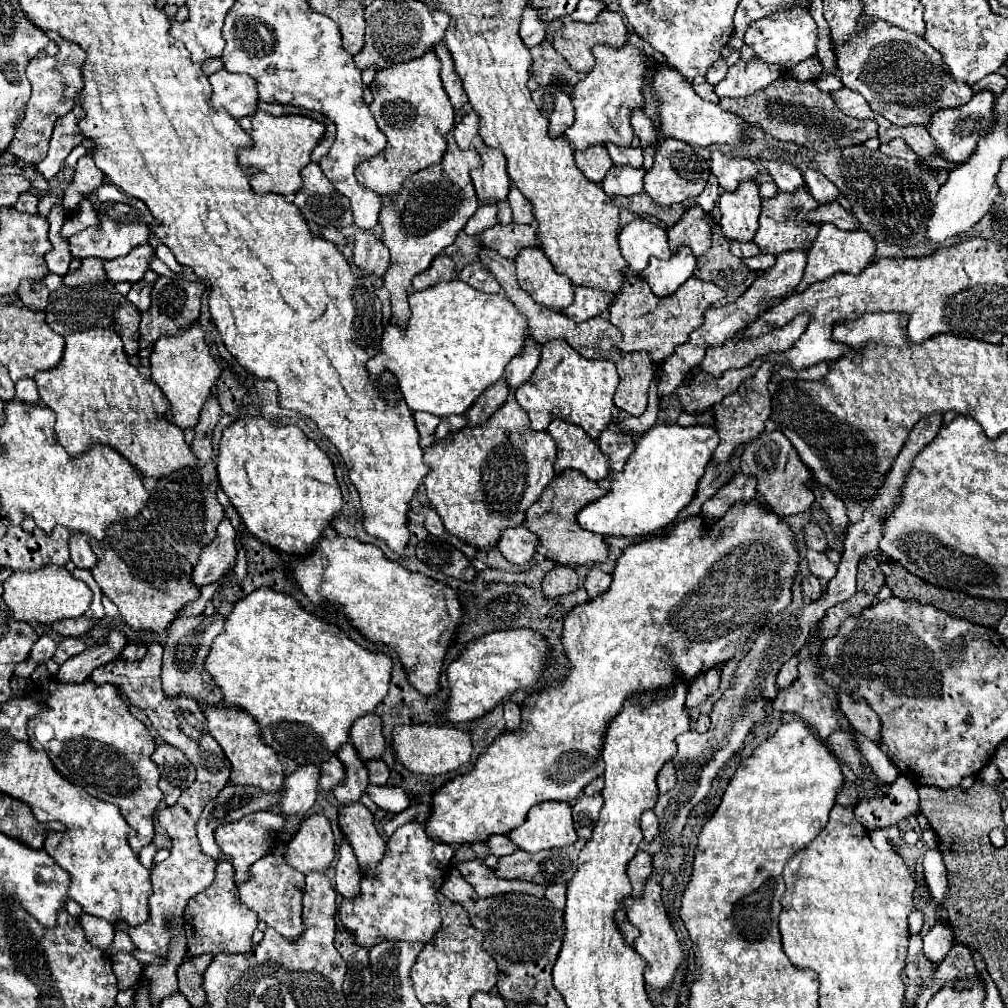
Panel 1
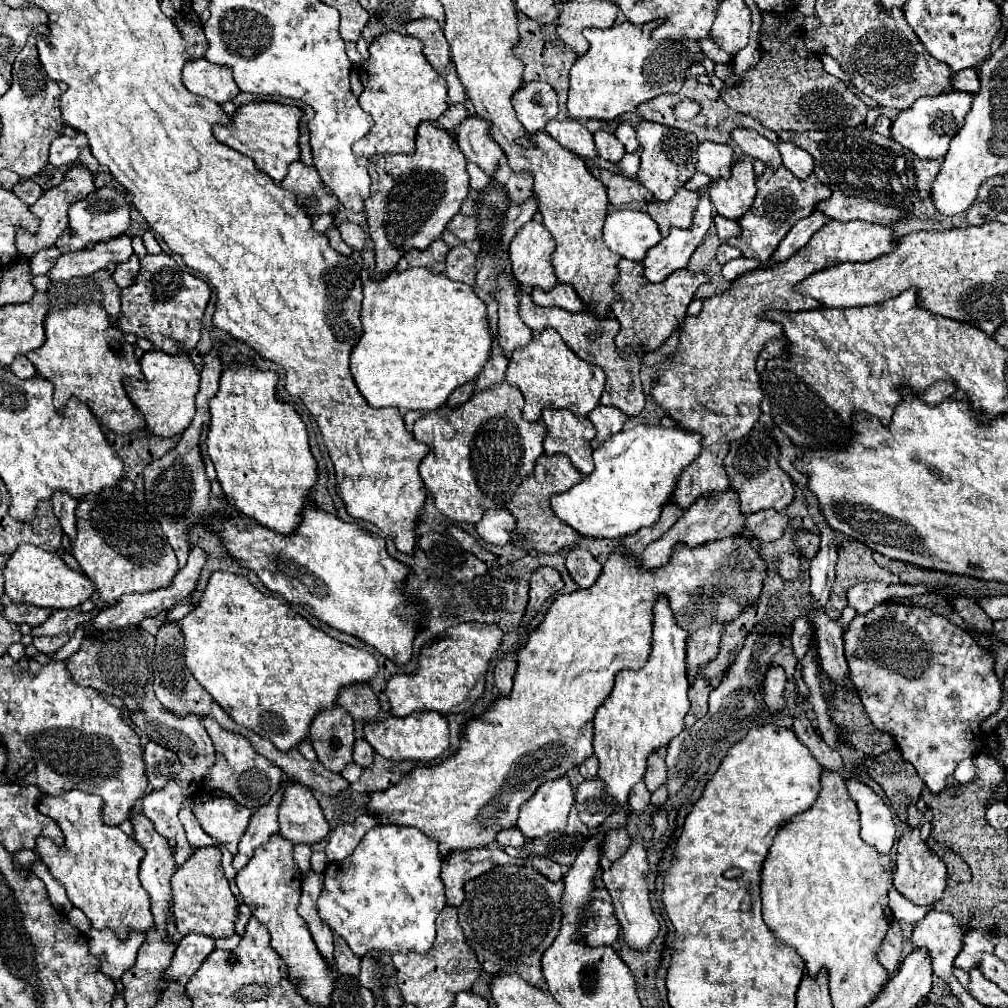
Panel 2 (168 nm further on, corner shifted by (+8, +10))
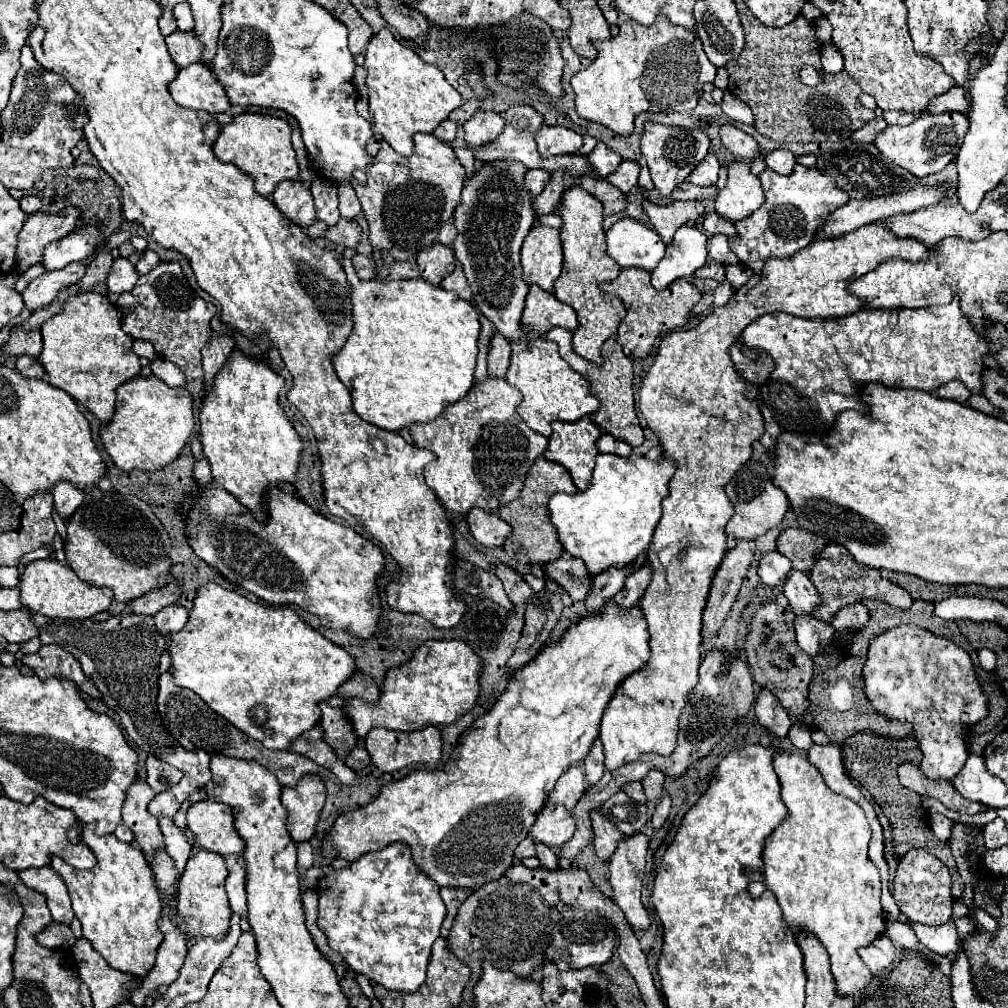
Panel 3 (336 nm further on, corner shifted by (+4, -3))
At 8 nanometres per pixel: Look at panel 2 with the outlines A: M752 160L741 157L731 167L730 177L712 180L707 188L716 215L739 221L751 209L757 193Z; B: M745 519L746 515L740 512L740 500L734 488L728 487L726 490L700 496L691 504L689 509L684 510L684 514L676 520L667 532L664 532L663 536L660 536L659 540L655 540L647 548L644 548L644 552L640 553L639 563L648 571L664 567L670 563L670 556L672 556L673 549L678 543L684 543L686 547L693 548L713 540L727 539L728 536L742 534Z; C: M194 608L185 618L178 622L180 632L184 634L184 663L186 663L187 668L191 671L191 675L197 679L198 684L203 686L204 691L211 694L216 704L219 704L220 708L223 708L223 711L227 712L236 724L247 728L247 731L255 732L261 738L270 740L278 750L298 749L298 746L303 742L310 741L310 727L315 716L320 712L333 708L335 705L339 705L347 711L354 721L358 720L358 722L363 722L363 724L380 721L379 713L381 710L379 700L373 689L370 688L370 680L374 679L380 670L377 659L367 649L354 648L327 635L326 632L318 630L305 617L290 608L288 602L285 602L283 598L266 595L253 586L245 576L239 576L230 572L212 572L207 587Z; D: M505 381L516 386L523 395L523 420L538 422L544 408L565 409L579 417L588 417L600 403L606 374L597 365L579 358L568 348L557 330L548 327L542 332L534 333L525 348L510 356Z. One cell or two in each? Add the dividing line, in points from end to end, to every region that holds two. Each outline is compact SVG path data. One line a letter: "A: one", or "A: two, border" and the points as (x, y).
A: one
B: one
C: two, border (369, 684), (356, 683), (353, 686), (343, 688), (337, 696), (336, 704)
D: one

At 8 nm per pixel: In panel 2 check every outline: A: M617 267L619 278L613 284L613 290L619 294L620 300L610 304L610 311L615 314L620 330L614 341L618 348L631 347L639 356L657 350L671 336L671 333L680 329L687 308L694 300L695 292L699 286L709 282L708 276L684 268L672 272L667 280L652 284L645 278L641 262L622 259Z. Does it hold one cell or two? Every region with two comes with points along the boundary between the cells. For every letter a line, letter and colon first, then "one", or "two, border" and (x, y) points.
A: one

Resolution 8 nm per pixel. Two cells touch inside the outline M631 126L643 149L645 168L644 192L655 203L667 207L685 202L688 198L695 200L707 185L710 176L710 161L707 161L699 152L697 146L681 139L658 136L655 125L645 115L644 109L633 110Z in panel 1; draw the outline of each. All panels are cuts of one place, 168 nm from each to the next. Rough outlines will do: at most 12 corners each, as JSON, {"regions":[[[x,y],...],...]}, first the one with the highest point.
{"regions":[[[644,109],[633,110],[630,121],[641,143],[648,171],[654,162],[658,138]],[[658,136],[644,192],[667,207],[695,200],[710,176],[696,145]]]}

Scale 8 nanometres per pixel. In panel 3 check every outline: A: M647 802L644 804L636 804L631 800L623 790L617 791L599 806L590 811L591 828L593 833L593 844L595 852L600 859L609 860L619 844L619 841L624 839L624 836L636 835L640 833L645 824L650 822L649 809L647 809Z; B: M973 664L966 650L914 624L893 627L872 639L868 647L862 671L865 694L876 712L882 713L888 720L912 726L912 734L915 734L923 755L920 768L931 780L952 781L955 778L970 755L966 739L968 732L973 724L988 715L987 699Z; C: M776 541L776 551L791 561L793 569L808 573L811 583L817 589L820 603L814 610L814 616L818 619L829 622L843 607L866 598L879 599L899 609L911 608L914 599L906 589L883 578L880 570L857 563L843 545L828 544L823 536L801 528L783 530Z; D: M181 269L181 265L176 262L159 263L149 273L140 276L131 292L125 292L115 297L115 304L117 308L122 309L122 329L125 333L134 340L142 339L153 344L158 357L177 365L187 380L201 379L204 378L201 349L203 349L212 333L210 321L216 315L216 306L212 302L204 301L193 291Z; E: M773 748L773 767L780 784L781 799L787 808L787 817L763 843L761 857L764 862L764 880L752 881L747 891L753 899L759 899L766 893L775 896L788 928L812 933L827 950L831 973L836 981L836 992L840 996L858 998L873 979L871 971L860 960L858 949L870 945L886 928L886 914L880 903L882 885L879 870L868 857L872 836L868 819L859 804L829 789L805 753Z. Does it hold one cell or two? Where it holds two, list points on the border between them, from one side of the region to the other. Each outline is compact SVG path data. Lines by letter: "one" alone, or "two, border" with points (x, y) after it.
A: two, border (601, 806), (601, 812), (624, 835)
B: one
C: two, border (827, 543), (814, 556), (814, 563), (808, 570), (808, 574)
D: one
E: one

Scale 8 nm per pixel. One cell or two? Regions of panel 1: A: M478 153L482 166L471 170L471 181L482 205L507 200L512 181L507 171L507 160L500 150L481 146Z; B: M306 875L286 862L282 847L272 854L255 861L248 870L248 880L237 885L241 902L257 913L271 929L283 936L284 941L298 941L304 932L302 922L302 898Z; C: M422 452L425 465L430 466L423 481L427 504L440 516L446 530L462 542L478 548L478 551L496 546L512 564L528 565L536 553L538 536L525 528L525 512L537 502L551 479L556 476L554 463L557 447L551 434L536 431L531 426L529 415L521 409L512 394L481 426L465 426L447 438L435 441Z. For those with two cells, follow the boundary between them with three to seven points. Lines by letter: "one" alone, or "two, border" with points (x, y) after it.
A: one
B: one
C: two, border (523, 525), (506, 527), (500, 533), (495, 542), (496, 545)

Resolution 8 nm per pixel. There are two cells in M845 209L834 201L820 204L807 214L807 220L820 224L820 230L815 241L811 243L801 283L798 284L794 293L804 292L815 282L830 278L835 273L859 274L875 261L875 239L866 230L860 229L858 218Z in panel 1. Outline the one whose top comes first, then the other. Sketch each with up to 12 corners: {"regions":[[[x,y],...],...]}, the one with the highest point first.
{"regions":[[[836,201],[810,210],[807,220],[860,229],[858,218]],[[820,225],[794,293],[875,261],[866,230]]]}

